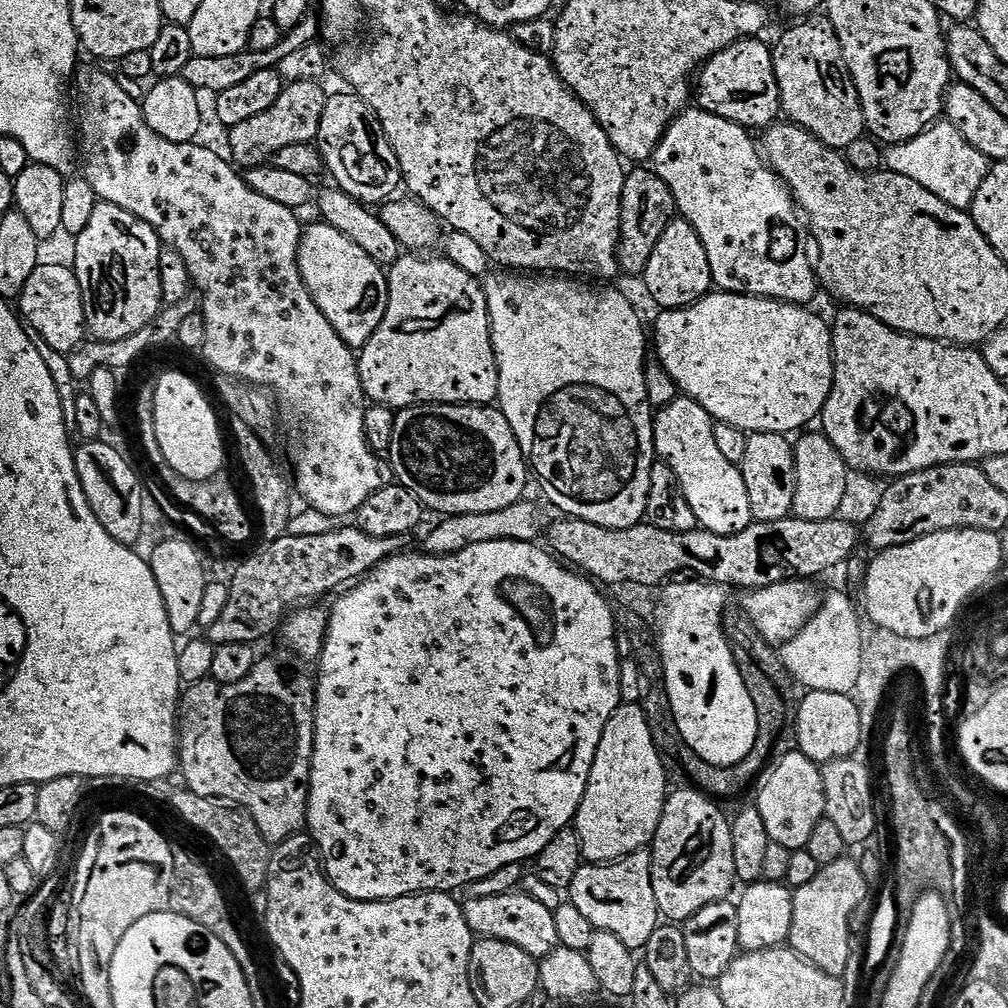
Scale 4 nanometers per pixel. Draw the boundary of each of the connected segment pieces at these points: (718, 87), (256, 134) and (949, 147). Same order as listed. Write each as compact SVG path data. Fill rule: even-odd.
M741 37L717 52L706 63L702 78L704 90L698 100L708 111L734 121L740 127L763 130L774 124L782 114L780 96L773 72L771 47L759 37Z
M310 80L289 83L275 104L230 128L227 134L228 144L232 147L231 159L241 169L247 170L256 165L267 165L282 148L313 143L320 130L325 99L325 89L319 83Z
M949 120L935 122L927 130L906 143L886 146L884 152L885 167L918 182L920 186L932 192L940 201L944 201L948 205L959 203L960 186L956 180L956 170L985 172L992 165L988 157L970 145L962 132Z

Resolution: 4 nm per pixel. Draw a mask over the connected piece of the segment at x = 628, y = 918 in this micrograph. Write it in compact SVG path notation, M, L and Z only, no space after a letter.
M651 851L634 852L611 864L581 866L571 882L571 892L570 902L596 930L622 938L622 942L633 950L647 949L650 938L661 927L660 907L654 898Z

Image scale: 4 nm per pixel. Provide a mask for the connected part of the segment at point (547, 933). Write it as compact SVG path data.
M504 892L501 896L484 896L463 905L464 917L477 937L489 940L505 940L507 944L526 950L537 958L551 957L559 945L555 926L555 911L540 900L524 892Z

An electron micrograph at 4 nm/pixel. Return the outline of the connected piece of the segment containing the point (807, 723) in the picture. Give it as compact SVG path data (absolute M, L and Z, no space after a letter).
M815 690L800 704L796 712L796 740L799 751L806 754L815 764L821 766L844 760L859 753L864 740L865 717L860 714L848 696Z

